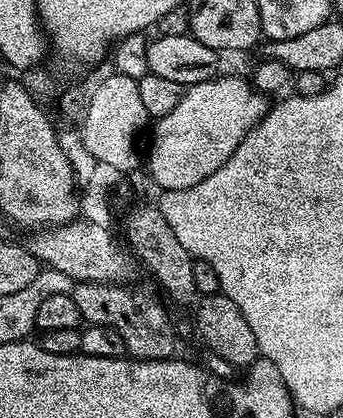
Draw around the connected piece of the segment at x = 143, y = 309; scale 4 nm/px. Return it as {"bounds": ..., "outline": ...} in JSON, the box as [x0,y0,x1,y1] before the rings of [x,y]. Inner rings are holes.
{"bounds":[72,282,175,361],"outline":[[[79,282],[72,293],[76,308],[80,308],[83,323],[91,326],[111,326],[120,336],[124,336],[126,353],[129,357],[142,361],[175,357],[174,326],[166,315],[166,310],[150,294],[142,290],[129,290],[123,284],[99,284]]]}

